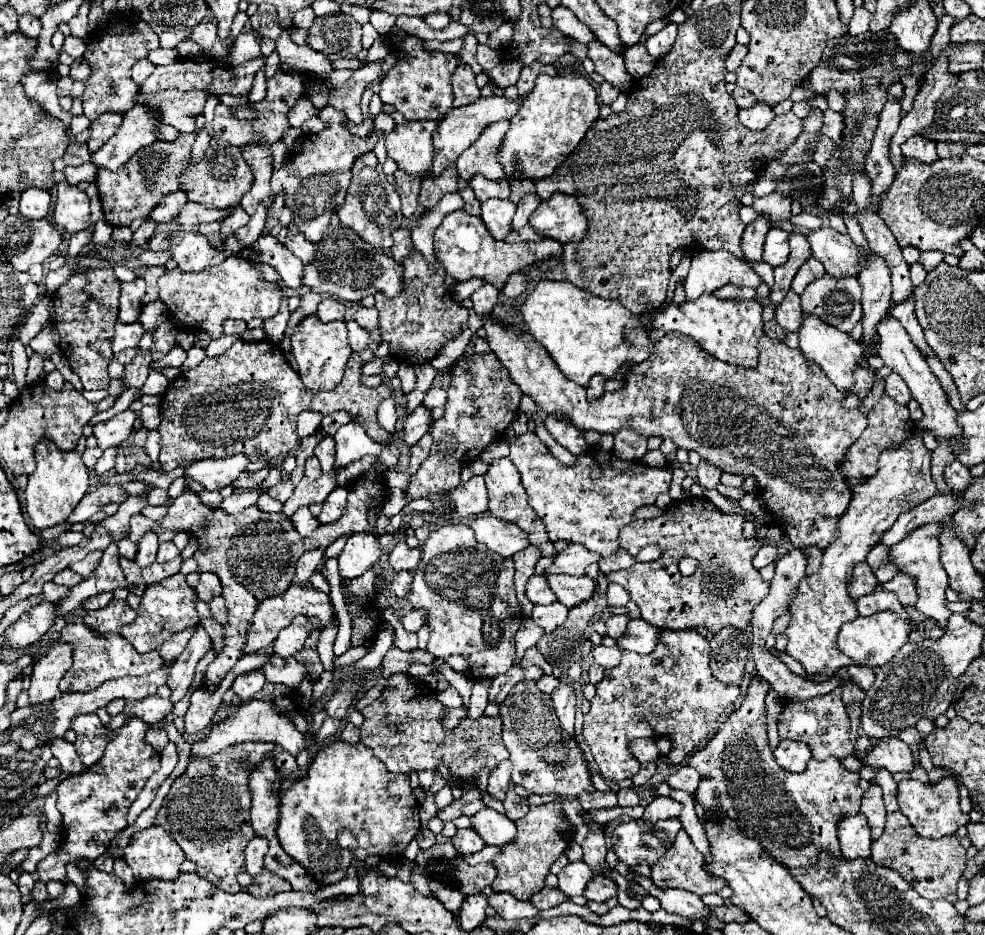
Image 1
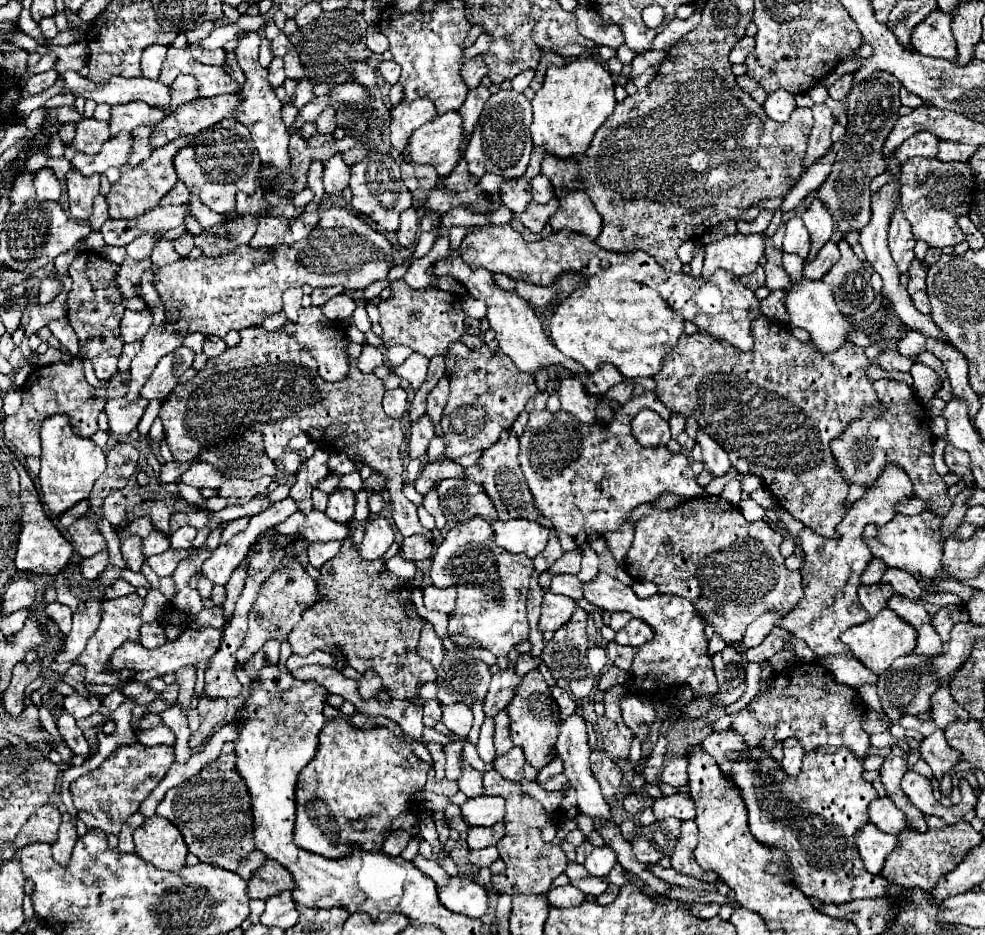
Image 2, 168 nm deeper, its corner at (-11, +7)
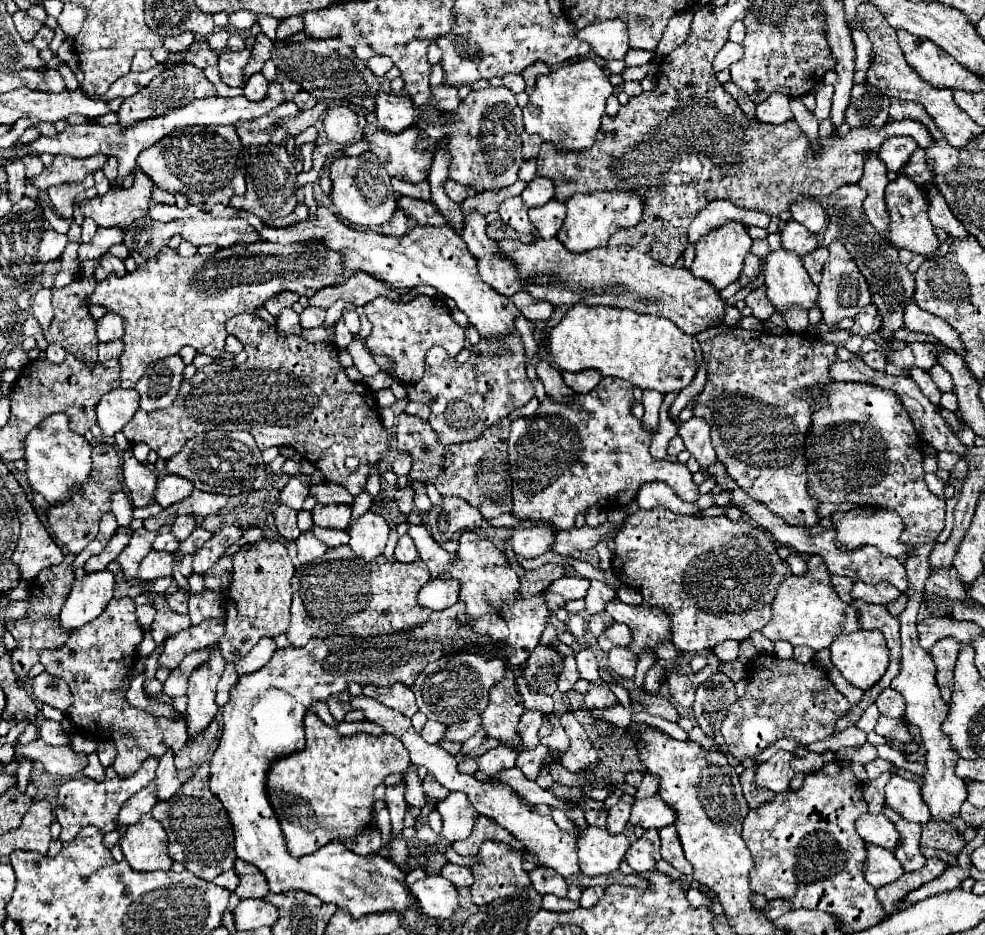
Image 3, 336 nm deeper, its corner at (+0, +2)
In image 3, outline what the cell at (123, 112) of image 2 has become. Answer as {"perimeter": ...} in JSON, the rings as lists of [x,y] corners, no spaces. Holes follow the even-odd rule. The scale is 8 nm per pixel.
{"perimeter":[[[181,64],[181,66],[171,68],[171,70],[165,70],[163,74],[159,74],[157,78],[153,78],[147,88],[143,88],[137,94],[125,98],[123,104],[121,104],[121,108],[119,108],[119,112],[117,112],[117,118],[119,118],[117,124],[121,128],[127,128],[127,126],[133,126],[139,120],[159,116],[165,110],[181,108],[181,106],[189,104],[191,100],[211,98],[211,96],[217,96],[217,94],[215,94],[213,84],[203,76],[203,70],[197,68],[197,66],[193,66],[193,64]]]}

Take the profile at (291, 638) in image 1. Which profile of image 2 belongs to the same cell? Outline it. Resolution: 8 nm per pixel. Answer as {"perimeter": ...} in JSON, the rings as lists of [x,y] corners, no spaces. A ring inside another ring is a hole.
{"perimeter":[[[352,537],[342,541],[342,549],[328,565],[320,567],[316,585],[320,587],[320,601],[304,609],[300,623],[288,635],[288,643],[296,655],[310,655],[320,649],[330,653],[338,645],[348,653],[350,667],[358,673],[374,671],[382,677],[390,697],[408,699],[418,695],[418,687],[436,679],[436,669],[418,655],[418,639],[424,619],[418,615],[412,591],[422,587],[424,571],[418,567],[414,579],[402,579],[386,569],[384,559],[364,561],[352,543]]]}

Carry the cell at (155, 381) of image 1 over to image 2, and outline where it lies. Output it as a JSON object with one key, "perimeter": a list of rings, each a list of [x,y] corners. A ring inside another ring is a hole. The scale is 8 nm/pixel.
{"perimeter":[[[138,397],[136,401],[122,399],[110,399],[104,407],[108,419],[110,419],[110,431],[116,435],[128,435],[138,427],[140,417],[144,415],[148,407],[148,401],[144,397]]]}

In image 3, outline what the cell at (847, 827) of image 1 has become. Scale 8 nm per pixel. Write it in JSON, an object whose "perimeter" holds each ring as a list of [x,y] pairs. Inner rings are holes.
{"perimeter":[[[867,844],[865,854],[867,854],[867,858],[865,858],[865,880],[875,888],[897,880],[899,874],[903,872],[901,864],[897,862],[897,858],[891,850],[883,850],[881,846]]]}

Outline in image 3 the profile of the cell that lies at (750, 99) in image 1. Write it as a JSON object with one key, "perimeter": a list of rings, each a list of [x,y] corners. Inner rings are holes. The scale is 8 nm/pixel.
{"perimeter":[[[727,82],[727,84],[723,84],[723,88],[737,100],[737,104],[739,104],[739,108],[753,120],[755,118],[755,108],[757,108],[757,104],[753,104],[751,102],[751,98],[739,88],[739,86],[735,86],[733,82]]]}

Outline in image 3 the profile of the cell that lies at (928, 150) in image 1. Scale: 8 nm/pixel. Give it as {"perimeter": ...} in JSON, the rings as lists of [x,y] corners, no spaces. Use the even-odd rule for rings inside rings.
{"perimeter":[[[899,136],[899,138],[889,138],[881,144],[879,148],[879,158],[887,166],[889,172],[901,172],[903,166],[909,162],[911,154],[917,150],[917,142],[909,136]]]}

